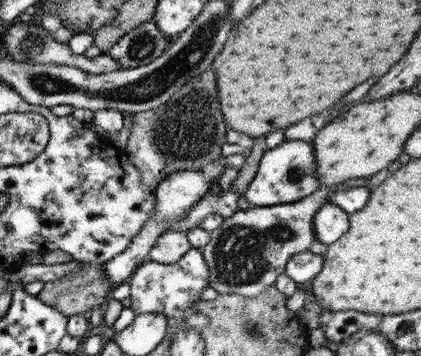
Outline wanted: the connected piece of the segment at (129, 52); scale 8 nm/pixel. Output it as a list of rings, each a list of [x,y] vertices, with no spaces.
[[[152,19],[126,32],[106,54],[124,69],[142,67],[166,52],[168,40]]]

